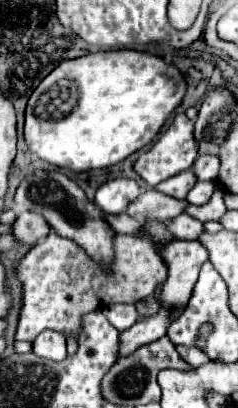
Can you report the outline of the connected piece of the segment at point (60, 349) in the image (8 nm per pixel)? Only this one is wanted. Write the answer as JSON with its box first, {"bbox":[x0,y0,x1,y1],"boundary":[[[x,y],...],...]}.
{"bbox":[33,330,67,362],"boundary":[[[45,330],[33,342],[33,352],[39,358],[61,362],[67,356],[67,352],[65,352],[65,336],[59,334],[59,332],[53,332],[53,330]]]}

